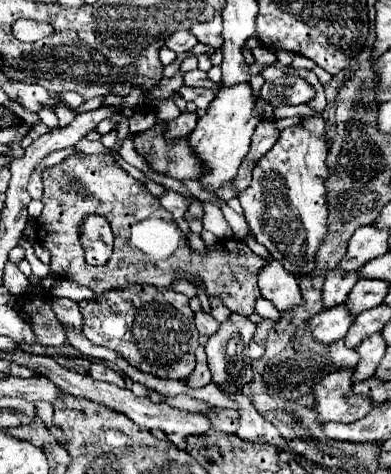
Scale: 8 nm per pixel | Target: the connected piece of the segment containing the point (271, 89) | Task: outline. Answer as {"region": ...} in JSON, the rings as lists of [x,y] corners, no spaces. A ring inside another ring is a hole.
{"region":[[[284,76],[274,82],[266,82],[260,90],[260,96],[278,108],[290,104],[308,104],[316,96],[316,90],[312,84],[298,76]]]}

